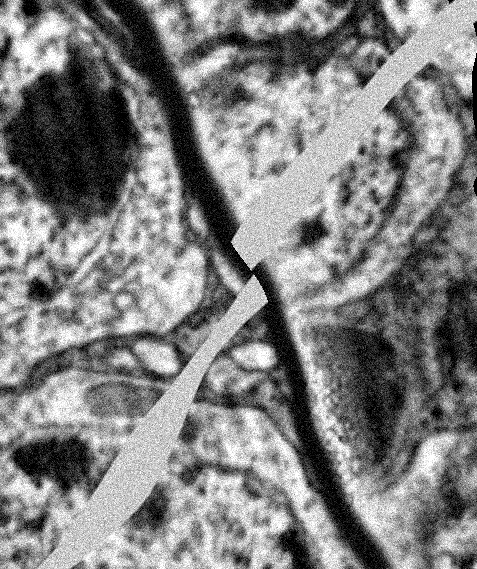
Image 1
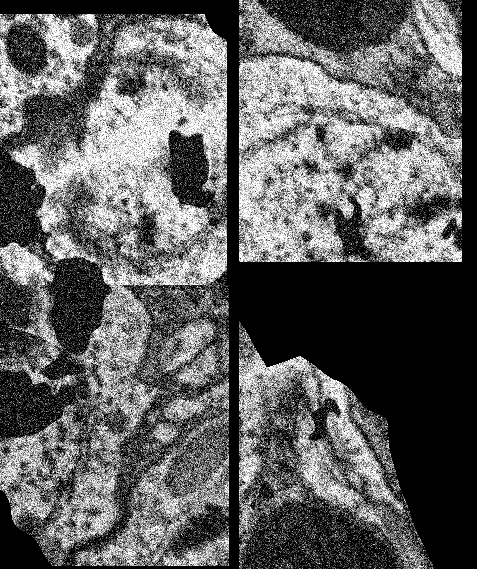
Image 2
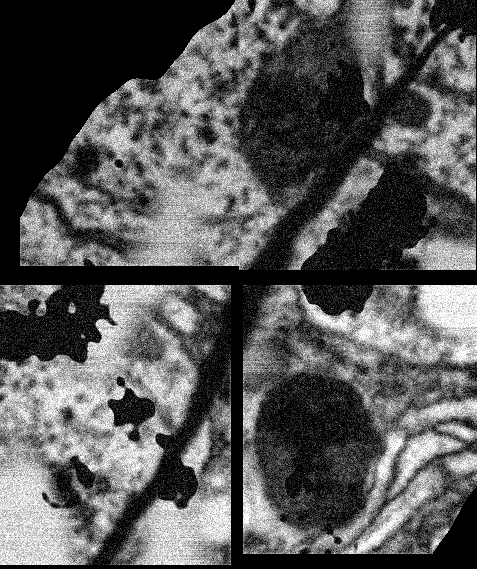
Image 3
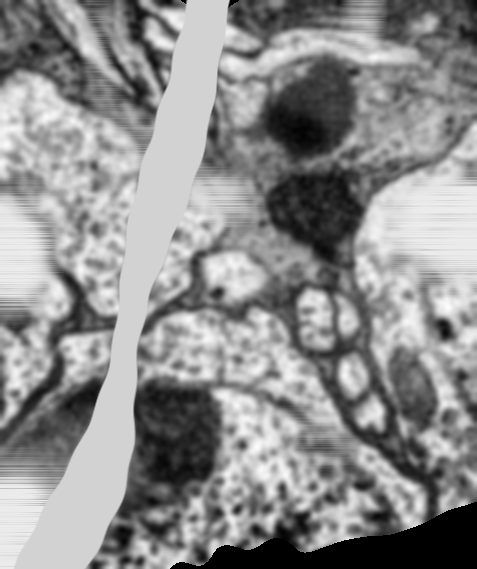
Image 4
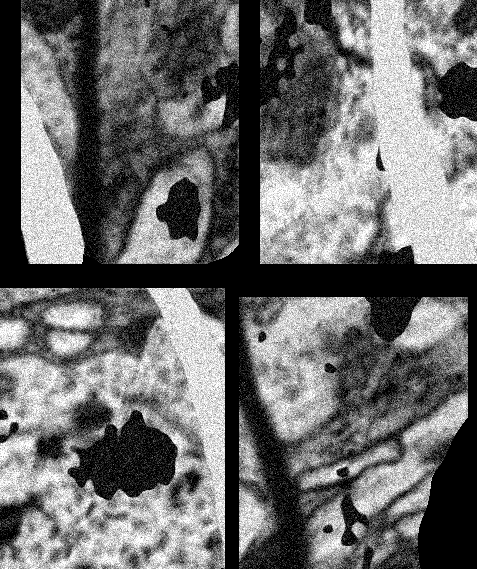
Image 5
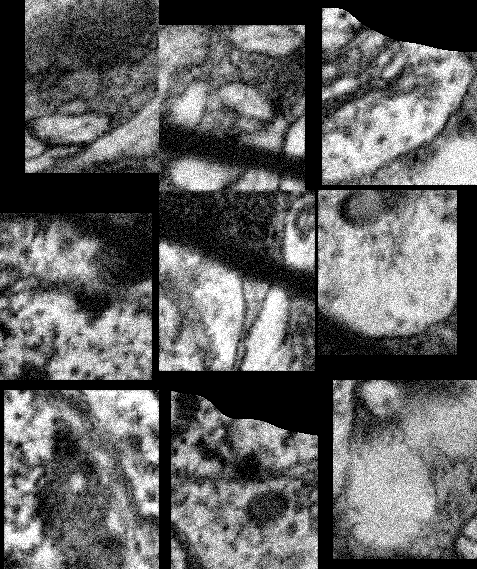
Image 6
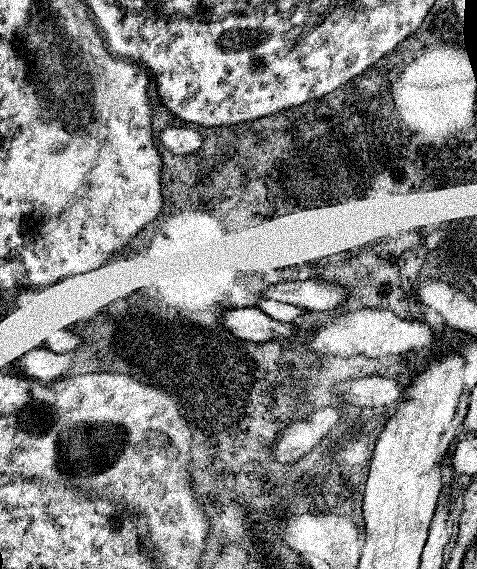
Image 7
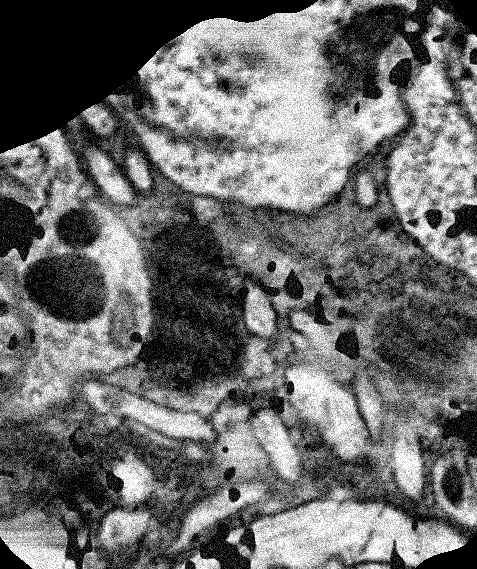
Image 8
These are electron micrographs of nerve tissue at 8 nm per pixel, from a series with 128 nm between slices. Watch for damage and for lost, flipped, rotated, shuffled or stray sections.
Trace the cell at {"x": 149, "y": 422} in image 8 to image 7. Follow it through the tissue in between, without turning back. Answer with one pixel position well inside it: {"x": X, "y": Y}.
{"x": 294, "y": 443}

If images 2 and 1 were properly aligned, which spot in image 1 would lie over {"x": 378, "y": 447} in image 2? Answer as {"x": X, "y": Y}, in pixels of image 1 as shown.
{"x": 456, "y": 357}

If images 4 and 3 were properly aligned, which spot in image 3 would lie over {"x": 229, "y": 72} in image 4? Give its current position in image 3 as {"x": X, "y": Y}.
{"x": 411, "y": 436}

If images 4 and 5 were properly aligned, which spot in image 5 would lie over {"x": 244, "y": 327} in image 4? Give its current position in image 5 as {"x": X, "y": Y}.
{"x": 378, "y": 216}

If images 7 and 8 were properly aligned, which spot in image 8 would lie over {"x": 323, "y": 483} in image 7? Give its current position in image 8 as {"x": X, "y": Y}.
{"x": 199, "y": 493}

